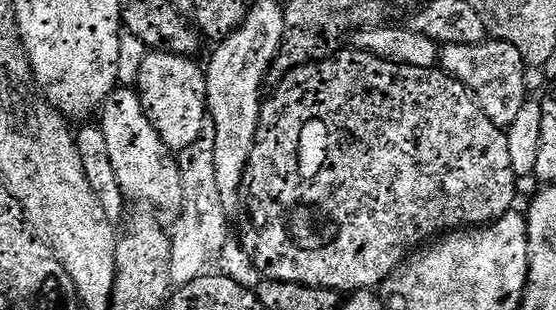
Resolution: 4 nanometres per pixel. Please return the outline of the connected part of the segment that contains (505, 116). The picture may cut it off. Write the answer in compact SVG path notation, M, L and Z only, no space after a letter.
M487 39L478 44L445 46L440 59L443 72L457 79L477 100L482 101L485 114L491 120L506 125L519 117L526 101L528 67L518 48L507 41Z

